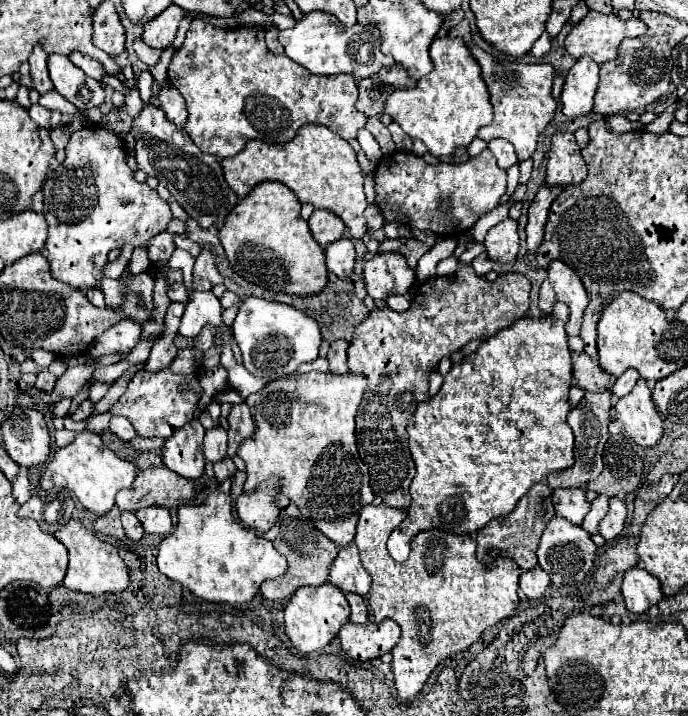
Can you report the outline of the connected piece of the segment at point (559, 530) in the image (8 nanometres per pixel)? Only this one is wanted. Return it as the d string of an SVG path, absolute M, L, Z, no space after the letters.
M554 516L540 540L540 546L536 550L538 554L538 562L540 566L550 574L552 584L562 586L562 584L578 584L586 578L586 574L592 570L594 566L594 558L596 558L596 544L592 542L590 534L582 528L582 526L574 526L568 524L568 520Z

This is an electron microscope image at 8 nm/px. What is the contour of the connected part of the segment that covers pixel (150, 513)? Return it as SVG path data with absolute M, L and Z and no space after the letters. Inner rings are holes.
M142 508L140 512L136 512L136 516L146 534L168 534L172 530L172 518L166 508Z

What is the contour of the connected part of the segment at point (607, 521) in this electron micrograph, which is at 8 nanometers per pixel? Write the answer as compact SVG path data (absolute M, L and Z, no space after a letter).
M610 498L610 510L598 524L598 532L604 536L604 540L614 540L626 522L626 504L622 498Z

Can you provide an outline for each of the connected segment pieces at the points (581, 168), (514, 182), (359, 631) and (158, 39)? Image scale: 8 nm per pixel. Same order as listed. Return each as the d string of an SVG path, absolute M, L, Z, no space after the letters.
M558 132L552 136L550 158L546 166L548 186L576 186L586 178L586 162L574 140L574 134Z
M514 164L512 168L507 170L507 192L501 198L499 205L504 205L508 202L514 190L516 190L516 186L518 186L518 164Z
M384 620L380 624L368 622L368 624L344 624L344 628L338 632L342 650L352 660L374 660L382 654L390 652L396 642L400 640L400 626L394 620Z
M176 4L168 6L160 16L156 16L156 20L152 20L152 24L144 26L142 40L150 48L158 48L158 50L168 48L176 36L178 22L184 18L184 14L186 12L182 8L176 8Z

